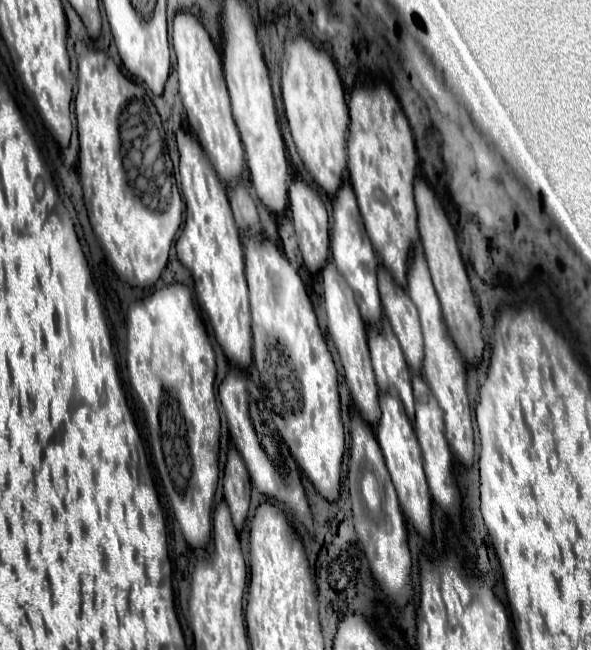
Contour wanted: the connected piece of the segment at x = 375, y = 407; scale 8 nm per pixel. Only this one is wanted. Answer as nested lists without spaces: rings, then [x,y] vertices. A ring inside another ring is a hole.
[[[327,262],[327,266],[323,268],[321,274],[323,274],[323,288],[325,288],[323,296],[325,296],[325,308],[327,308],[327,332],[329,332],[331,340],[335,342],[335,348],[339,352],[341,364],[345,368],[347,386],[351,390],[351,398],[353,398],[357,410],[361,412],[361,416],[369,424],[375,424],[379,420],[379,404],[377,404],[379,388],[377,388],[377,382],[375,382],[375,372],[373,372],[371,356],[369,356],[369,348],[367,348],[365,322],[359,314],[359,306],[355,302],[351,286],[341,276],[337,266],[333,262]]]

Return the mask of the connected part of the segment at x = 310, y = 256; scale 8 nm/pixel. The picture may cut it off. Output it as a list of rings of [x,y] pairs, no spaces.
[[[295,178],[289,184],[289,204],[291,204],[291,220],[295,228],[295,236],[299,242],[299,250],[303,254],[305,266],[315,274],[323,268],[329,258],[329,216],[327,206],[321,200],[319,192],[311,188],[303,178]]]

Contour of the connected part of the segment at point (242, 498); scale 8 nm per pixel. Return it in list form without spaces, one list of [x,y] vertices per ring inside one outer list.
[[[229,444],[229,450],[227,450],[223,488],[225,488],[225,500],[229,504],[235,528],[241,530],[241,526],[247,520],[247,512],[249,512],[251,478],[249,478],[247,466],[245,466],[239,450],[233,444]]]

